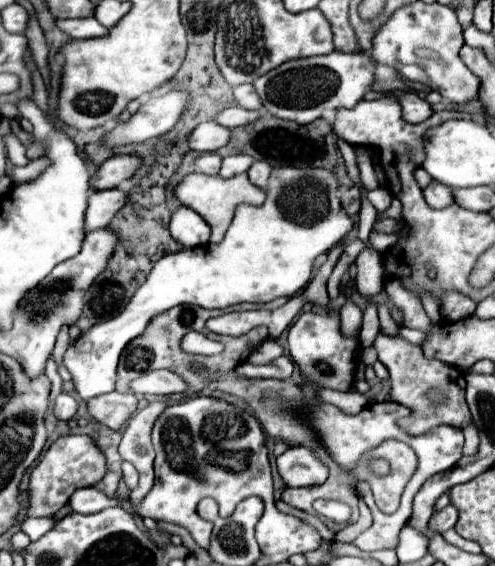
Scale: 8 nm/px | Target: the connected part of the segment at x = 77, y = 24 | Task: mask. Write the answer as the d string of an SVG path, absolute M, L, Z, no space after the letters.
M94 18L60 20L60 28L64 28L64 32L68 32L68 36L72 36L74 40L80 40L80 38L98 38L98 36L108 34L108 28L98 24Z

